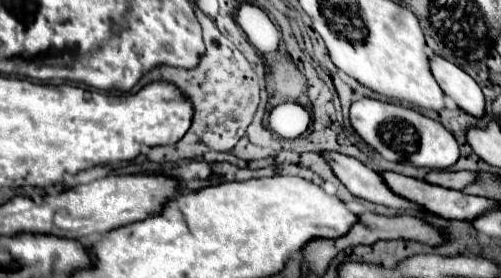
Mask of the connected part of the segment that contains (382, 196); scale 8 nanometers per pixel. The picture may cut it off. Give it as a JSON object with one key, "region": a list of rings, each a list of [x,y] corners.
{"region":[[[325,153],[325,155],[333,159],[335,175],[355,197],[361,197],[361,199],[367,199],[371,203],[379,203],[385,207],[401,209],[401,211],[413,211],[417,215],[429,215],[421,205],[409,203],[407,199],[393,195],[393,191],[389,191],[389,185],[381,179],[381,175],[365,167],[361,161],[341,155],[341,153]]]}

